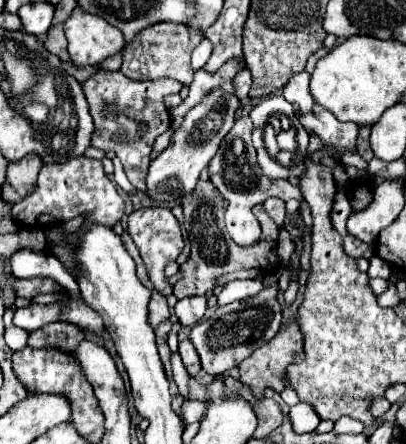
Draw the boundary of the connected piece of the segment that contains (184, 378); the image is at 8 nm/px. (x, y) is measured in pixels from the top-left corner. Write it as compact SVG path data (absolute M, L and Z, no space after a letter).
M174 352L170 360L172 360L172 378L178 384L178 392L184 398L188 398L188 374L186 374L186 368L182 366L182 358L178 352Z

